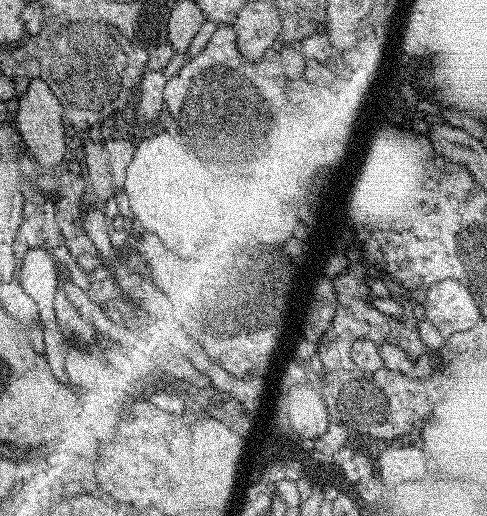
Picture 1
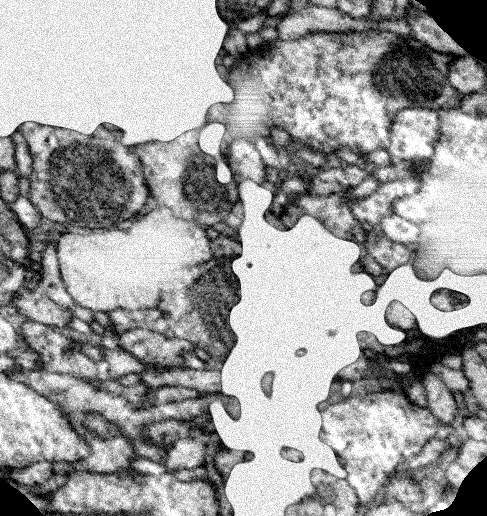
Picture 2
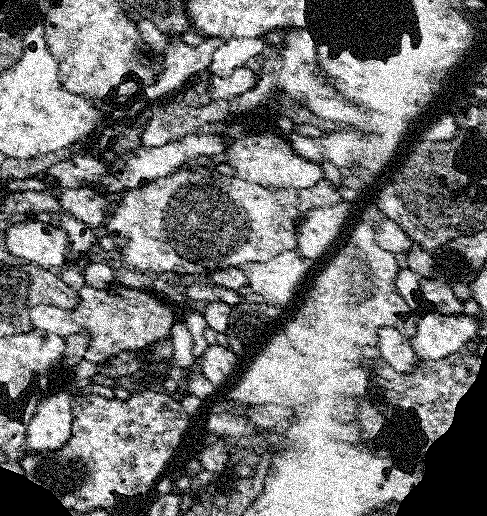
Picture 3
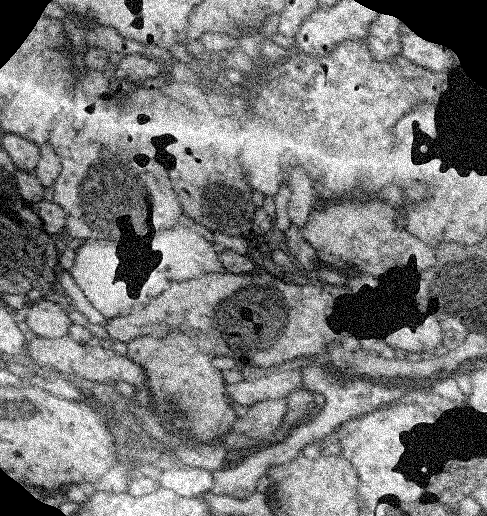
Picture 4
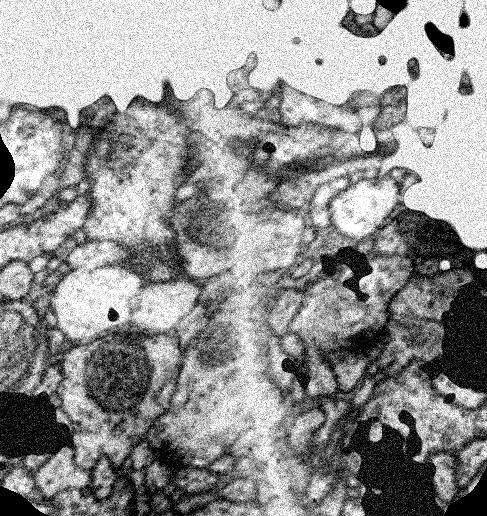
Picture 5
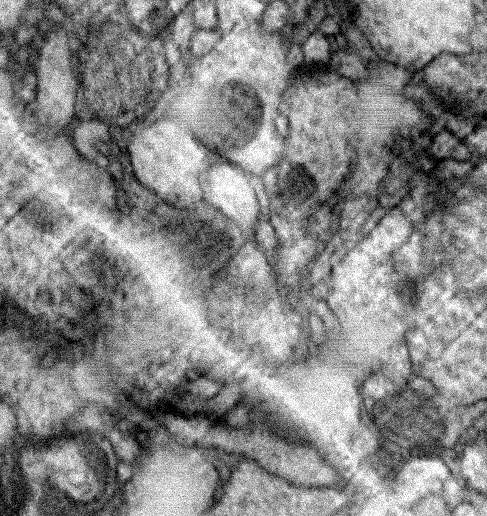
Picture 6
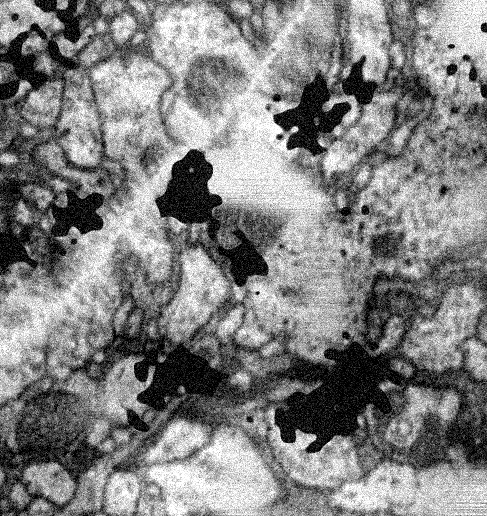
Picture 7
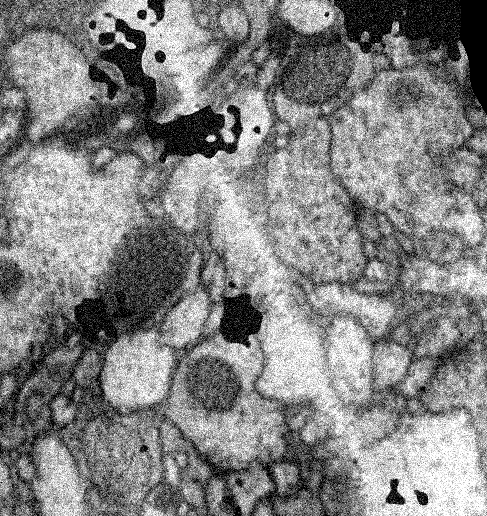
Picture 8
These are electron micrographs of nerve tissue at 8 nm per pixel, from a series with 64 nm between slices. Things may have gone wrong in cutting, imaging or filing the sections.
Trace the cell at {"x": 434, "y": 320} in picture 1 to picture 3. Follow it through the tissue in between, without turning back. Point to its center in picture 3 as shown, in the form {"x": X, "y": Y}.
{"x": 48, "y": 431}

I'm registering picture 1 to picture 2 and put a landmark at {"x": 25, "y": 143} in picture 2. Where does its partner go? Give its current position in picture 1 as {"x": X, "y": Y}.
{"x": 209, "y": 40}

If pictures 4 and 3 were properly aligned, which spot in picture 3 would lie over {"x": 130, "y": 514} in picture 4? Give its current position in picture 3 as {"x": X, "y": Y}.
{"x": 281, "y": 6}

